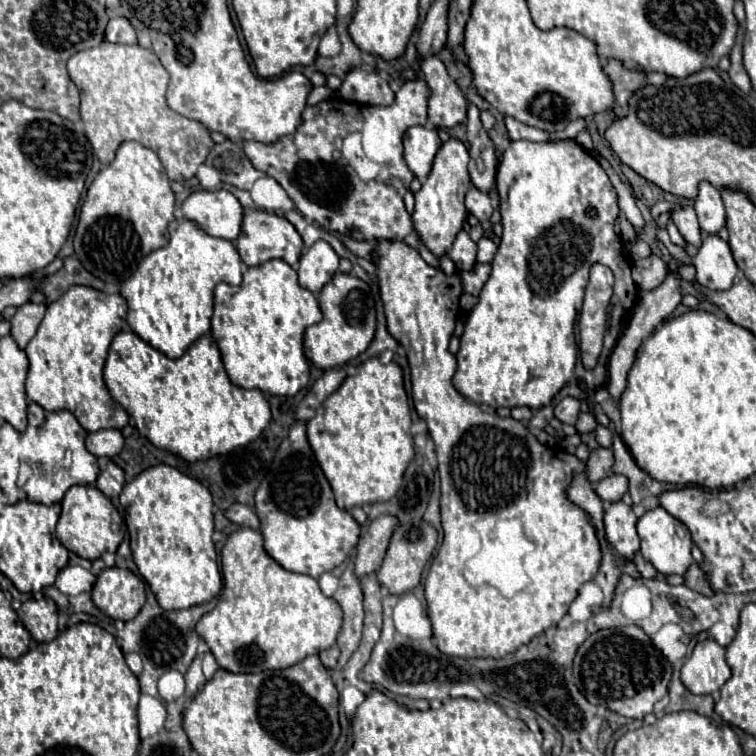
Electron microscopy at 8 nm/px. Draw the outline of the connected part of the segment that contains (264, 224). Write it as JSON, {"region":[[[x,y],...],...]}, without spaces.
{"region":[[[249,210],[249,212],[245,212],[245,218],[243,218],[241,234],[237,238],[237,250],[239,250],[241,260],[247,266],[257,266],[257,264],[267,262],[271,258],[281,258],[291,268],[297,270],[299,256],[303,252],[303,240],[299,236],[299,232],[295,230],[295,226],[285,216],[269,214],[265,210]]]}

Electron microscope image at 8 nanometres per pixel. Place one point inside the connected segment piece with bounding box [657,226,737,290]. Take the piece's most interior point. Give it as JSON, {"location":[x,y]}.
{"location":[716,268]}

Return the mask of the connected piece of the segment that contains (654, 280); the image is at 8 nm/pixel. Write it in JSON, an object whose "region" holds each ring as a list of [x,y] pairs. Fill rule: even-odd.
{"region":[[[651,254],[649,258],[635,260],[631,274],[633,274],[633,282],[637,284],[639,290],[653,290],[667,276],[667,264],[659,256]]]}

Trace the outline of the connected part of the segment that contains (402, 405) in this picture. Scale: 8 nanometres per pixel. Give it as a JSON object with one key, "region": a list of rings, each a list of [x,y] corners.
{"region":[[[369,358],[361,362],[357,374],[347,376],[343,384],[335,390],[335,394],[331,394],[317,410],[317,416],[307,422],[307,438],[325,478],[333,488],[335,502],[339,508],[349,510],[353,506],[391,500],[403,482],[403,474],[409,462],[415,456],[411,436],[411,414],[407,394],[403,390],[401,368],[395,362],[381,364],[379,358]]]}

